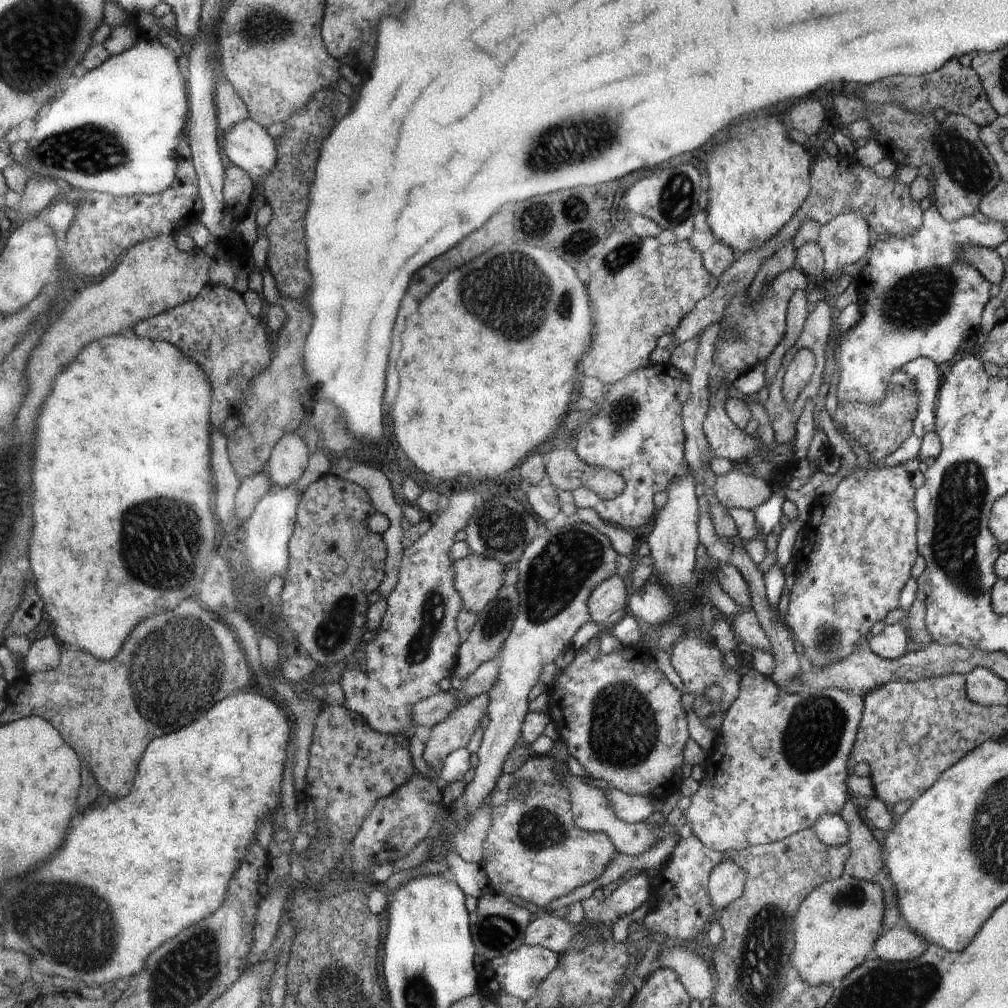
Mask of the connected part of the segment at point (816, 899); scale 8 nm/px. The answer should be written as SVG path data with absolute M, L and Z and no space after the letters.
M843 873L837 880L822 882L799 903L793 916L791 968L809 986L841 980L857 968L883 929L883 896L877 884Z

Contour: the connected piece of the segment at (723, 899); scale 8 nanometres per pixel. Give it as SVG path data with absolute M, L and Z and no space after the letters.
M724 858L719 864L715 864L715 868L711 868L707 880L707 888L714 910L720 911L729 902L739 898L744 882L745 872L728 858Z

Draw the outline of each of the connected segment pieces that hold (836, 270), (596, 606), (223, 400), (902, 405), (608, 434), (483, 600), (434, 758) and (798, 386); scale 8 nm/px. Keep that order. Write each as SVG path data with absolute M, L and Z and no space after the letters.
M839 214L831 222L827 222L818 229L817 244L823 257L824 286L829 285L832 275L843 274L841 270L847 264L853 264L865 258L869 248L869 225L863 220L861 214Z
M613 576L599 586L589 598L589 614L593 616L593 622L600 626L606 626L607 618L617 610L627 609L629 590L621 576Z
M213 282L203 288L203 292L195 300L190 300L173 310L168 310L159 316L139 322L135 326L135 333L139 338L165 341L177 346L185 356L195 360L205 370L205 374L209 378L209 384L213 388L211 424L219 432L223 432L225 420L229 416L237 417L241 412L243 400L251 392L252 380L255 380L265 368L269 368L273 357L274 336L267 324L263 324L261 320L258 320L249 312L244 294Z
M899 368L891 373L887 386L885 387L885 398L877 406L867 404L837 402L836 409L831 416L831 422L836 432L842 436L840 429L849 435L850 440L856 440L860 448L866 450L874 460L887 458L895 452L904 440L909 438L913 419L917 414L917 392L911 378Z
M670 364L647 365L637 372L631 372L612 386L608 386L606 396L601 404L596 406L595 418L587 426L578 430L576 446L583 462L605 466L603 470L617 472L625 478L625 492L611 500L603 500L591 488L581 487L573 491L578 508L593 508L597 514L606 520L623 528L641 528L649 524L651 516L655 516L653 496L659 492L667 492L673 482L679 482L685 476L686 464L686 431L683 422L683 407L687 404L691 390L690 376Z
M471 554L464 559L456 559L453 566L455 566L455 586L467 610L480 614L497 598L499 590L505 586L503 571L506 569L499 560Z
M490 693L468 699L445 722L432 728L423 753L431 768L439 772L452 752L466 748L475 730L479 730L483 716L488 715L490 702Z
M799 348L795 352L782 378L782 397L785 406L791 406L795 402L798 393L809 381L814 366L814 356L810 350Z

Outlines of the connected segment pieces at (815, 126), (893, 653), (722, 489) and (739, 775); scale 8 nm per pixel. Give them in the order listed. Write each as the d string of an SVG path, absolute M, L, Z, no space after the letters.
M813 98L799 99L789 108L791 126L808 137L817 133L824 118L823 108Z
M903 621L885 625L881 632L875 636L867 636L866 639L871 652L888 661L899 658L911 648Z
M740 464L733 465L731 472L716 476L711 488L713 496L726 510L729 508L753 510L755 506L769 500L773 492L763 480L745 472Z
M753 668L740 676L739 692L731 706L724 712L723 721L717 730L714 730L712 747L705 751L701 762L703 777L700 780L698 791L691 797L691 804L684 812L686 822L691 824L692 832L702 841L703 846L720 852L722 855L731 849L743 850L744 848L762 845L781 840L794 832L810 829L821 814L839 816L842 806L848 800L849 790L846 785L847 758L851 754L851 747L855 740L855 733L862 711L862 699L858 693L842 691L838 688L809 689L806 691L788 692L777 688L770 677L763 676Z

